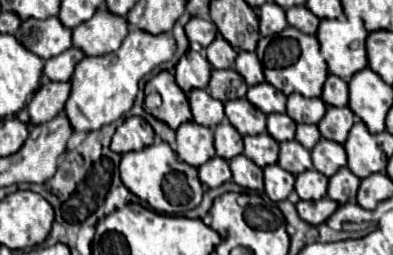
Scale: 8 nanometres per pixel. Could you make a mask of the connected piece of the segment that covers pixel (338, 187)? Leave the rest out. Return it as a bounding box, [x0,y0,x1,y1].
[327,167,361,205]

